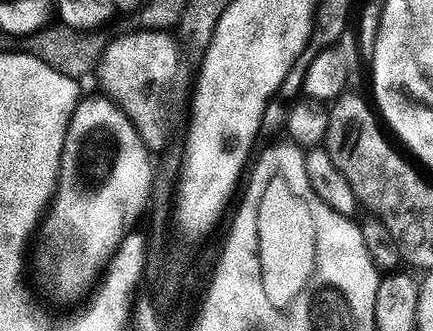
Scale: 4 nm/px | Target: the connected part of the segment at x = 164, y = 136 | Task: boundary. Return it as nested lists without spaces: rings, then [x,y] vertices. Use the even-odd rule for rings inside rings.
[[[137,28],[136,33],[124,33],[108,45],[100,54],[100,85],[103,96],[108,97],[134,123],[142,143],[149,151],[164,149],[172,137],[172,112],[176,109],[176,80],[180,77],[180,49],[168,31]]]

